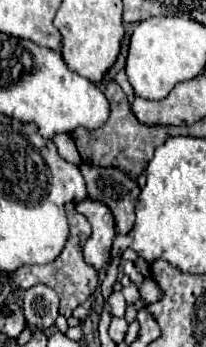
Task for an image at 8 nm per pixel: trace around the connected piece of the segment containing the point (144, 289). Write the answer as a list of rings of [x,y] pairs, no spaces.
[[[145,278],[143,286],[141,286],[141,298],[143,298],[147,304],[159,302],[159,298],[161,298],[161,290],[159,290],[159,286],[157,286],[157,282],[155,282],[155,280]]]

